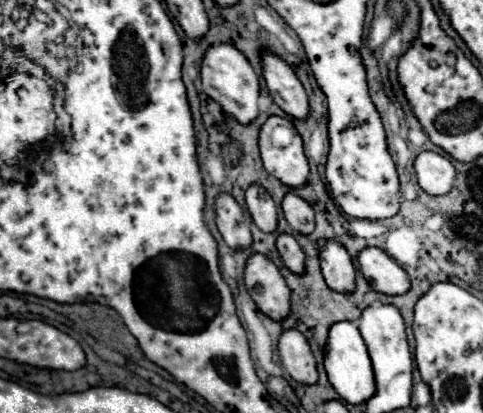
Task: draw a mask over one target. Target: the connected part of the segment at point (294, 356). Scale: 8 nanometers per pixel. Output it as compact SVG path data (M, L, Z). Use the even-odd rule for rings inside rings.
M296 328L282 332L278 340L278 354L282 366L294 380L302 384L314 384L314 380L318 380L316 360L312 356L312 350L302 332L298 332Z

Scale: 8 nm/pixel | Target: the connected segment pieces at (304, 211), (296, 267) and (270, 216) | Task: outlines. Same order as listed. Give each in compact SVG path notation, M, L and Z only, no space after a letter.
M288 192L282 200L282 212L296 232L310 234L314 230L314 210L300 196Z
M280 234L276 238L276 246L278 246L282 260L286 262L286 268L296 274L302 274L304 272L304 252L300 244L296 242L296 238L290 234Z
M254 184L246 190L246 206L248 206L248 212L254 220L254 224L262 232L274 232L276 230L276 220L278 220L276 204L262 186Z

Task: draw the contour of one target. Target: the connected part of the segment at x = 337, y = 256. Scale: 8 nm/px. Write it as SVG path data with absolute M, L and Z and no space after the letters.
M326 240L326 246L320 250L320 266L322 266L322 276L326 284L336 290L336 292L352 292L354 290L354 266L352 258L346 252L346 248L334 240Z

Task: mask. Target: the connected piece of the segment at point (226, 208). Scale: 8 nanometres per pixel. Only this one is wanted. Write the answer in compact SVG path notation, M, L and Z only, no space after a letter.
M226 192L216 194L214 198L216 226L230 248L248 248L252 234L248 224L244 222L244 214L240 204Z

